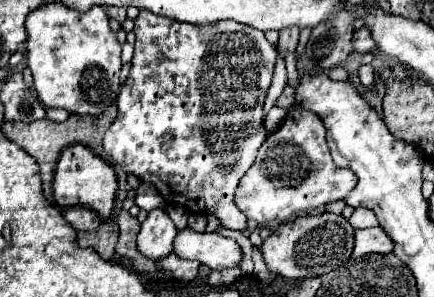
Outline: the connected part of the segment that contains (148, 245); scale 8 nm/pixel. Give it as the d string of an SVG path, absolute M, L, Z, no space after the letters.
M154 208L148 212L148 218L142 222L142 228L138 232L138 250L150 260L158 260L172 252L176 232L178 230L168 218L166 210Z

